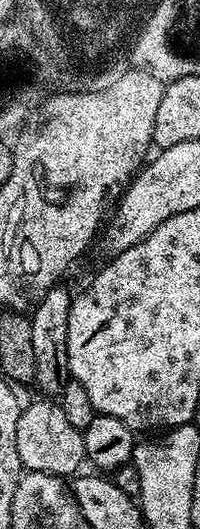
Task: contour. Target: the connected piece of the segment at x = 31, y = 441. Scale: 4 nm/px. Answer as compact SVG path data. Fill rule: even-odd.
M39 399L33 404L25 403L20 410L16 445L21 469L51 476L75 477L81 471L80 463L83 465L86 460L83 431L67 420L55 399Z

